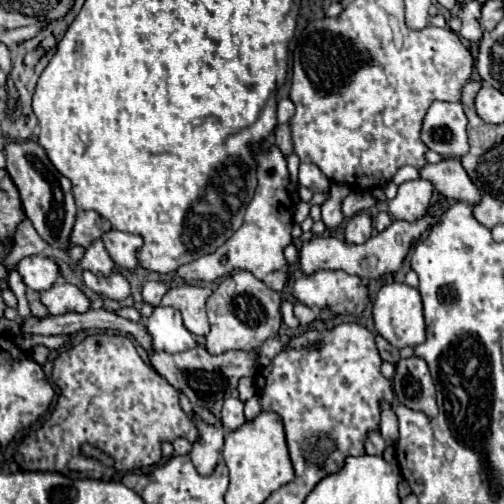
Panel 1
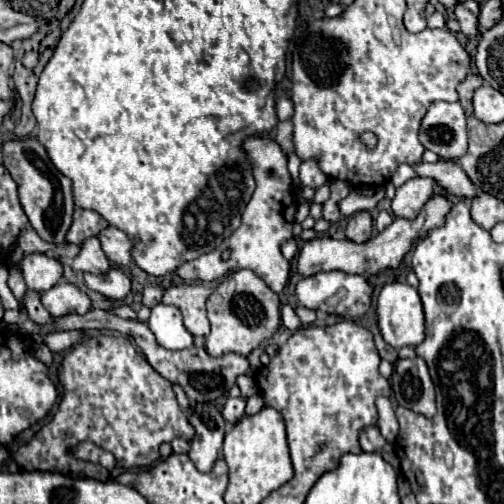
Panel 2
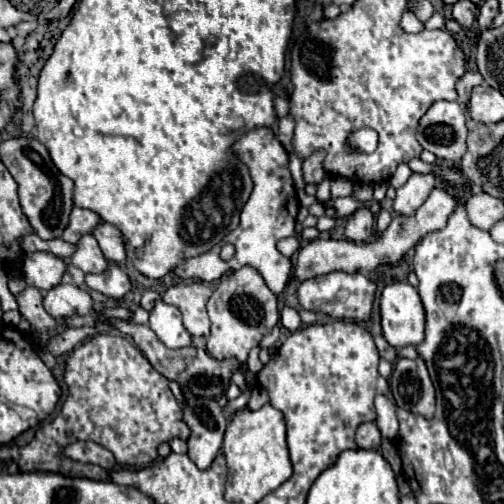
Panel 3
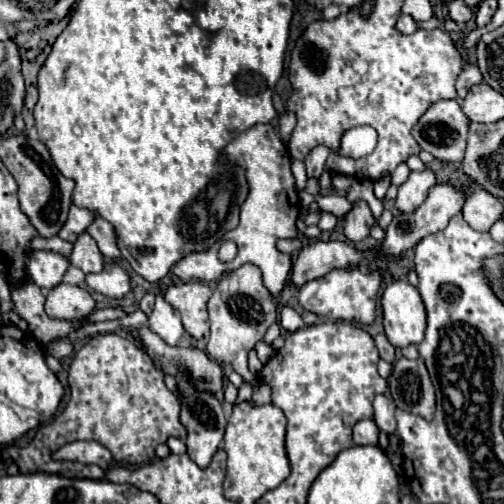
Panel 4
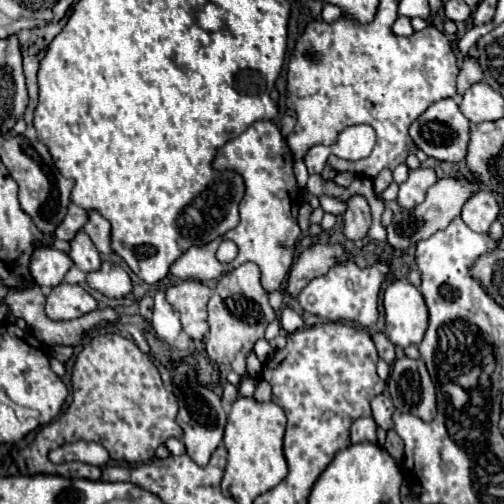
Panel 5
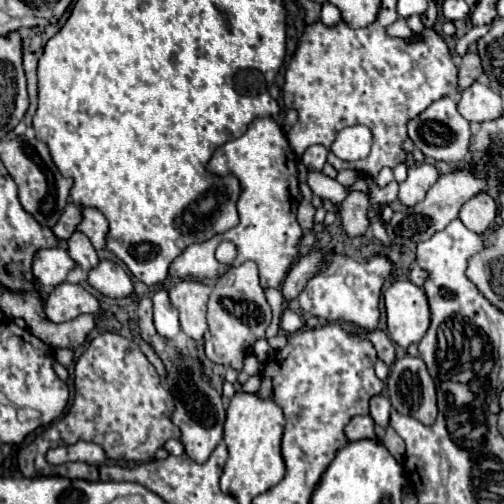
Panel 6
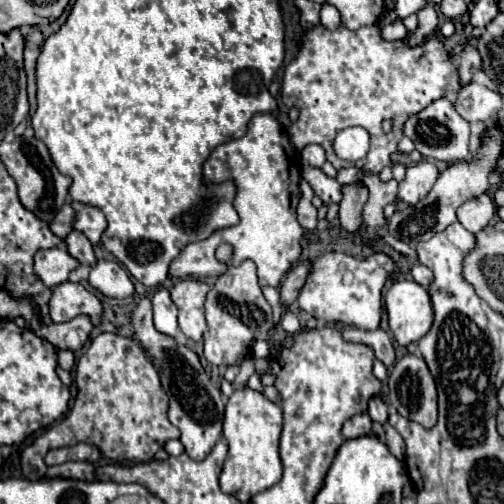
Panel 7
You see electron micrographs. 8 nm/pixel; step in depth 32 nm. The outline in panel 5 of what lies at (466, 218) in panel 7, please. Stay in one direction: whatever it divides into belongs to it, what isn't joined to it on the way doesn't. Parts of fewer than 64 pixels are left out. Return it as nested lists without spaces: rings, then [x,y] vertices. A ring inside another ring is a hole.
[[[482,188],[464,204],[460,218],[474,232],[488,232],[490,224],[498,218],[500,210],[500,202],[488,190]]]

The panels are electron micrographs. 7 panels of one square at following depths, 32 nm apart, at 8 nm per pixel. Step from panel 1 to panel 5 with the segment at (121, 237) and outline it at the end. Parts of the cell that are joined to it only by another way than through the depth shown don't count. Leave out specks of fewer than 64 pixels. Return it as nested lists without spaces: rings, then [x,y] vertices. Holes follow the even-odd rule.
[[[88,210],[88,220],[86,220],[86,224],[82,226],[82,230],[90,236],[90,240],[94,242],[94,246],[96,246],[100,252],[112,254],[112,248],[110,248],[110,244],[108,244],[108,240],[110,240],[110,224],[108,224],[108,220],[106,220],[100,212]]]

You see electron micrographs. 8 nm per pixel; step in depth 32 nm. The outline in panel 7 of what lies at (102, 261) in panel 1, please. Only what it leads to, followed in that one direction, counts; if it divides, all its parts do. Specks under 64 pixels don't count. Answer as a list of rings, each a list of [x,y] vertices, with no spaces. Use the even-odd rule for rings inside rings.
[[[72,230],[72,232],[64,238],[64,242],[66,242],[68,252],[70,252],[74,258],[78,258],[82,264],[90,264],[90,266],[92,266],[92,264],[96,262],[92,244],[90,244],[90,240],[88,240],[82,232]]]

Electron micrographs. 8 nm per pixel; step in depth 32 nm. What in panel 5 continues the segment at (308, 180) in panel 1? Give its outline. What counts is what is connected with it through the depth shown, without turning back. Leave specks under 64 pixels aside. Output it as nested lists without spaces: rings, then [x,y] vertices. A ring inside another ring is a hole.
[[[312,146],[304,156],[304,164],[306,164],[308,172],[310,174],[320,174],[328,156],[330,156],[330,148],[328,146]]]

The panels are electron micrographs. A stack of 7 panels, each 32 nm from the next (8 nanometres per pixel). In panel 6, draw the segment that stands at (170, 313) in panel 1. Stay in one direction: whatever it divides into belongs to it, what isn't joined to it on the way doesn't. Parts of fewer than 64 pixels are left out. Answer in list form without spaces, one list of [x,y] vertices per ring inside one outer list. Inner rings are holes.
[[[158,290],[152,296],[152,302],[154,302],[154,326],[158,334],[168,340],[174,340],[174,336],[180,332],[180,324],[178,324],[178,312],[170,302],[168,292]]]

